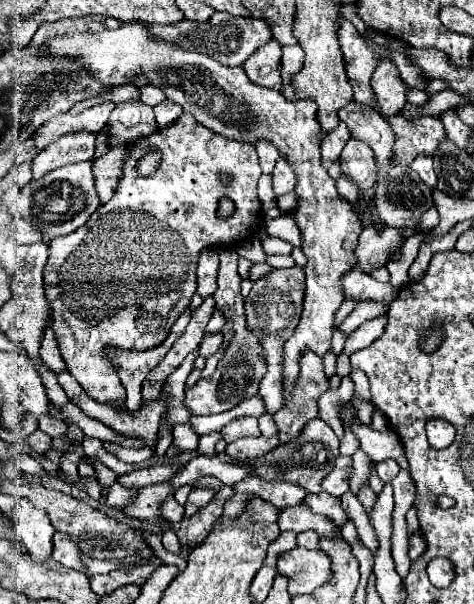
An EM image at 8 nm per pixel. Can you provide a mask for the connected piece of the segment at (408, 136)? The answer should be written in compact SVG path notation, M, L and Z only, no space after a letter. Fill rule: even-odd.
M397 113L389 119L389 125L397 135L393 165L405 165L405 163L411 165L417 153L433 155L439 141L445 139L443 123L437 117L423 115L423 117L417 117L415 121L407 121Z

